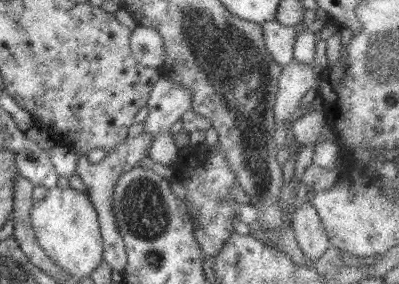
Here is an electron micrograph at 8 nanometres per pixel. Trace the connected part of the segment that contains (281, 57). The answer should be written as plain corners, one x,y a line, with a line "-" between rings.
276,19
260,24
264,37
264,44
268,53
282,66
294,59
294,45
298,32
295,27
286,26

